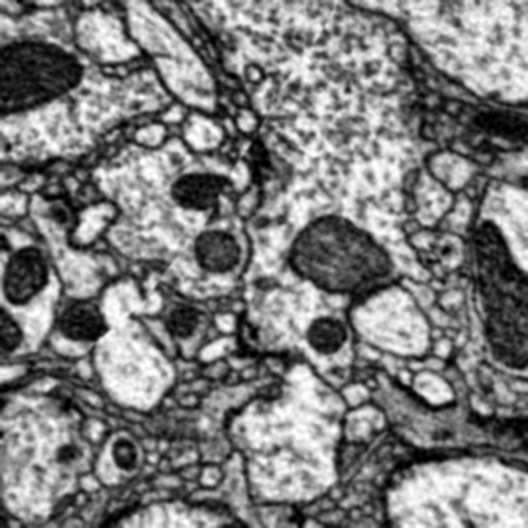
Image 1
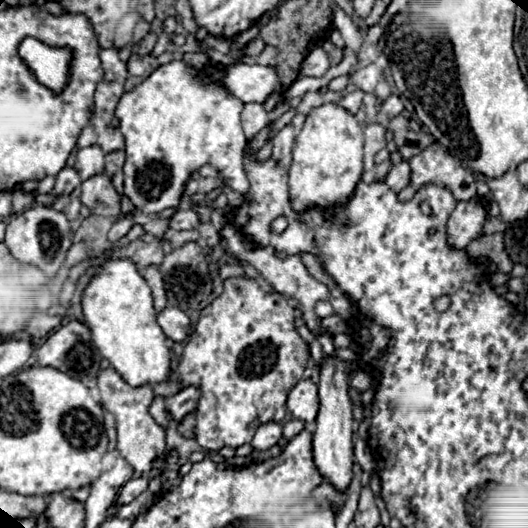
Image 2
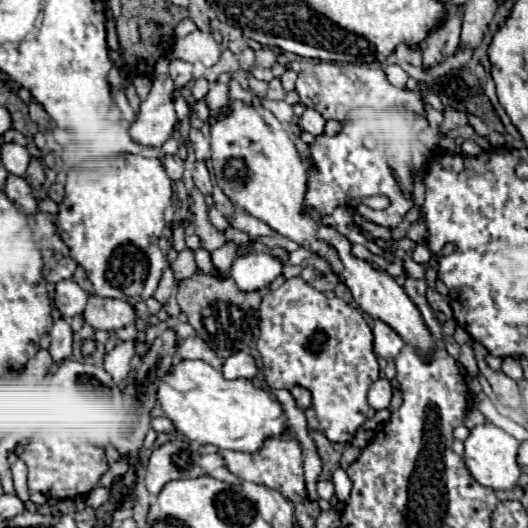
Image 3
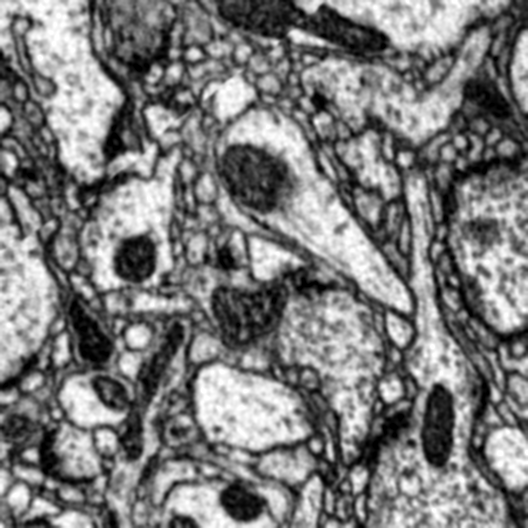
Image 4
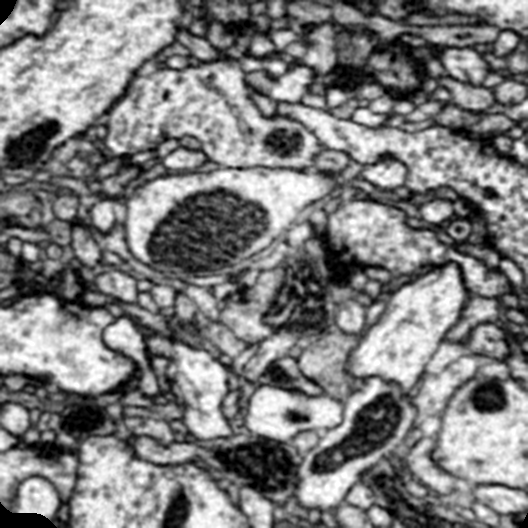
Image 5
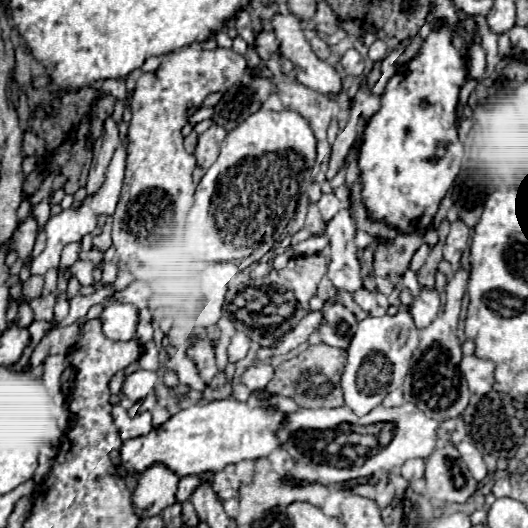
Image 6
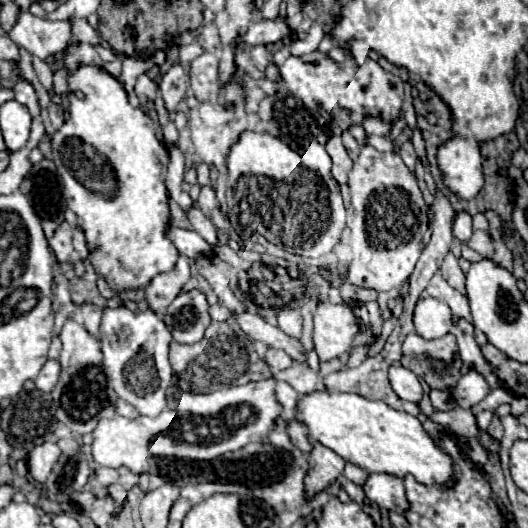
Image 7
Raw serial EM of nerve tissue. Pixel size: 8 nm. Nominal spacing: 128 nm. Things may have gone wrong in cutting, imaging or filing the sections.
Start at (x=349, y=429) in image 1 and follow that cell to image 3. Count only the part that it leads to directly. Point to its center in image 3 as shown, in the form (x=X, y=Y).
(x=156, y=120)

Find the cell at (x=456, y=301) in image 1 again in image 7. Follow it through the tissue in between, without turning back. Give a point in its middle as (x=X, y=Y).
(x=260, y=57)

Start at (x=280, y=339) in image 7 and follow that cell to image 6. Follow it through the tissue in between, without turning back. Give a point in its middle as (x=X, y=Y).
(x=304, y=327)

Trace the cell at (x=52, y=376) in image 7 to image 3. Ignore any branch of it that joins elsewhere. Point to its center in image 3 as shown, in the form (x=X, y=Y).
(x=61, y=336)

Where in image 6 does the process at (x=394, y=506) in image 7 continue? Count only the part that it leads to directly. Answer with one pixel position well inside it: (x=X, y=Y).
(x=156, y=489)

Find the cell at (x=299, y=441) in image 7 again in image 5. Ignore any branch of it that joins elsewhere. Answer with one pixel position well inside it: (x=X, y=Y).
(x=488, y=339)

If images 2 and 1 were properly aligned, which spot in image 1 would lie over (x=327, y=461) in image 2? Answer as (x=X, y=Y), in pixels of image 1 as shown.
(x=177, y=71)

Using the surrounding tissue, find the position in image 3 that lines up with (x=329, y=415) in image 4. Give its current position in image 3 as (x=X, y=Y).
(x=322, y=421)

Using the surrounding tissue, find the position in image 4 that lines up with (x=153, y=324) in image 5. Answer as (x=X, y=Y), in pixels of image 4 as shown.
(x=167, y=187)

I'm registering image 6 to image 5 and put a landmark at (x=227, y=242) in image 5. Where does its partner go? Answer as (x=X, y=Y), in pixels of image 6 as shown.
(x=266, y=213)

